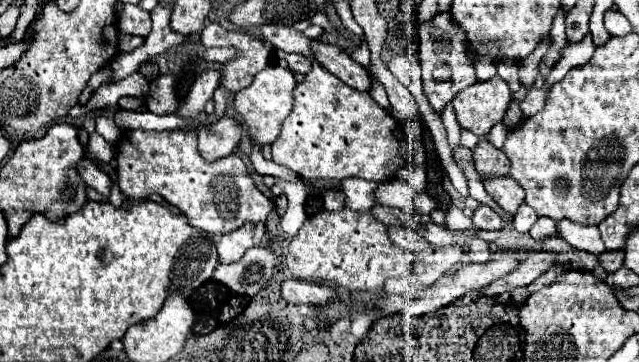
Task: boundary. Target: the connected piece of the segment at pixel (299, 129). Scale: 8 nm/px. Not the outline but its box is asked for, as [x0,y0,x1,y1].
[262,25,410,181]

